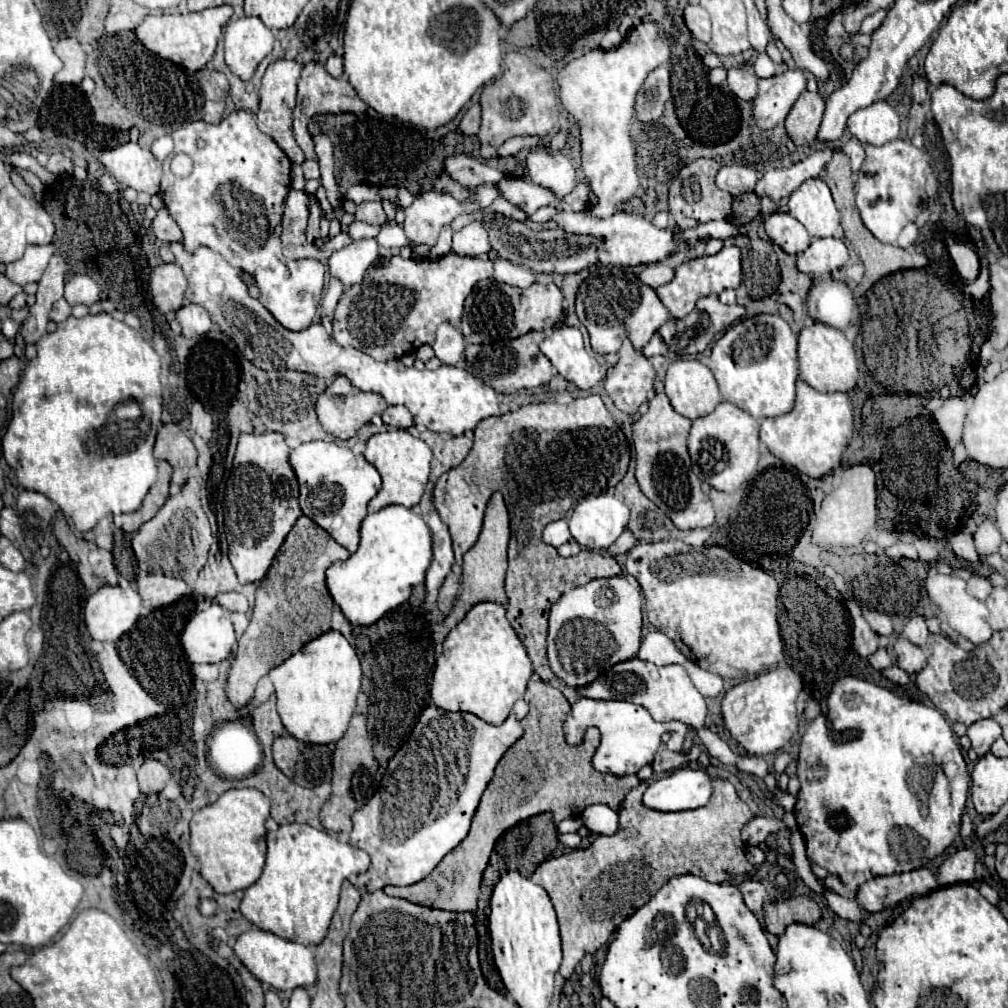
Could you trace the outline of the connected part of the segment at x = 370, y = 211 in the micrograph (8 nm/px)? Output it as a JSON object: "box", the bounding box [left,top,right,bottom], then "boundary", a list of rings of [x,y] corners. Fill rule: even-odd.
{"box":[356,203,386,225],"boundary":[[[362,203],[356,209],[356,219],[376,225],[376,223],[384,223],[386,221],[386,213],[382,209],[382,203]]]}

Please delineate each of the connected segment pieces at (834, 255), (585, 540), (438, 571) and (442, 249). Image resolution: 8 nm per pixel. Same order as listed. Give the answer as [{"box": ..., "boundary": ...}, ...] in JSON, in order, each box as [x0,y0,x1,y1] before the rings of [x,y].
[{"box":[796,239,848,277],"boundary":[[[814,239],[806,251],[802,251],[796,257],[796,269],[820,277],[826,273],[832,273],[834,269],[840,269],[848,263],[848,249],[842,239]]]},{"box":[568,497,630,551],"boundary":[[[586,497],[572,509],[568,527],[580,547],[602,551],[626,531],[628,517],[630,509],[618,497]]]},{"box":[424,511,454,621],"boundary":[[[438,511],[426,513],[424,521],[430,527],[432,541],[434,541],[434,559],[432,559],[432,563],[428,567],[428,573],[426,573],[426,589],[428,589],[428,595],[426,595],[426,611],[428,611],[428,615],[426,615],[426,619],[434,621],[438,617],[438,613],[440,613],[438,607],[436,607],[436,595],[438,595],[438,589],[444,583],[446,575],[452,569],[454,553],[452,553],[450,531],[448,531],[446,523],[440,519]]]},{"box":[430,225,454,259],"boundary":[[[450,225],[442,227],[440,237],[438,237],[438,243],[432,247],[432,255],[430,255],[430,257],[438,259],[438,257],[442,257],[442,255],[450,253],[450,249],[452,249],[452,233],[454,233],[454,231],[452,231],[452,227],[450,227]]]}]

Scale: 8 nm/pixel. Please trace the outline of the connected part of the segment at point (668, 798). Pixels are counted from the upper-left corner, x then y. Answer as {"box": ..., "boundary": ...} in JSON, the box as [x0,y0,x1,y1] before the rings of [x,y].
{"box":[644,767,714,811],"boundary":[[[678,767],[650,783],[644,803],[656,811],[686,811],[708,805],[714,793],[712,779],[702,767]]]}

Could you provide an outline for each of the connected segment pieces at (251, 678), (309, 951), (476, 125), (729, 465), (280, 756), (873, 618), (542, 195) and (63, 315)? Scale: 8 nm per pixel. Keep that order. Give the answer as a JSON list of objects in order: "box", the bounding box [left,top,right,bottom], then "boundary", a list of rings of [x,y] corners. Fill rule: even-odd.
[{"box":[228,515,348,709],"boundary":[[[302,515],[284,545],[280,547],[270,571],[256,589],[256,605],[250,627],[238,639],[238,649],[228,675],[228,699],[236,709],[246,707],[260,677],[298,653],[306,643],[330,631],[332,597],[326,587],[326,569],[336,561],[346,561],[348,549],[338,545],[322,527]]]},{"box":[234,929,316,991],"boundary":[[[250,929],[238,937],[234,953],[258,981],[268,983],[278,991],[292,991],[296,987],[310,987],[316,983],[316,959],[312,947],[280,939],[268,931]]]},{"box":[460,103,482,135],"boundary":[[[474,103],[462,117],[460,121],[460,131],[464,135],[476,135],[480,131],[480,115],[482,115],[482,109],[478,103]]]},{"box":[688,401,760,491],"boundary":[[[722,401],[710,415],[698,417],[692,423],[688,437],[692,471],[718,491],[738,491],[748,479],[754,477],[758,465],[758,427],[760,421],[750,413],[738,409],[728,401]]]},{"box":[272,735,300,777],"boundary":[[[292,735],[278,737],[278,739],[274,739],[272,751],[274,751],[274,763],[276,763],[276,767],[278,767],[284,775],[292,777],[292,775],[294,775],[294,765],[296,765],[298,753],[300,753],[298,741],[296,741]]]},{"box":[864,609,892,635],"boundary":[[[866,609],[864,617],[866,617],[870,627],[878,635],[892,635],[892,621],[890,621],[890,617],[886,613],[880,613],[880,611],[874,611],[874,609]]]},{"box":[498,177,556,215],"boundary":[[[504,177],[498,185],[502,189],[502,195],[510,203],[524,209],[528,215],[532,215],[540,207],[552,205],[556,201],[556,195],[550,189],[536,185],[532,181],[526,181],[522,177]]]},{"box":[50,299,72,323],"boundary":[[[58,299],[58,301],[54,303],[52,311],[50,311],[50,319],[56,321],[56,323],[60,323],[60,321],[68,319],[70,313],[72,313],[72,307],[68,305],[68,301],[66,301],[66,299]]]}]

